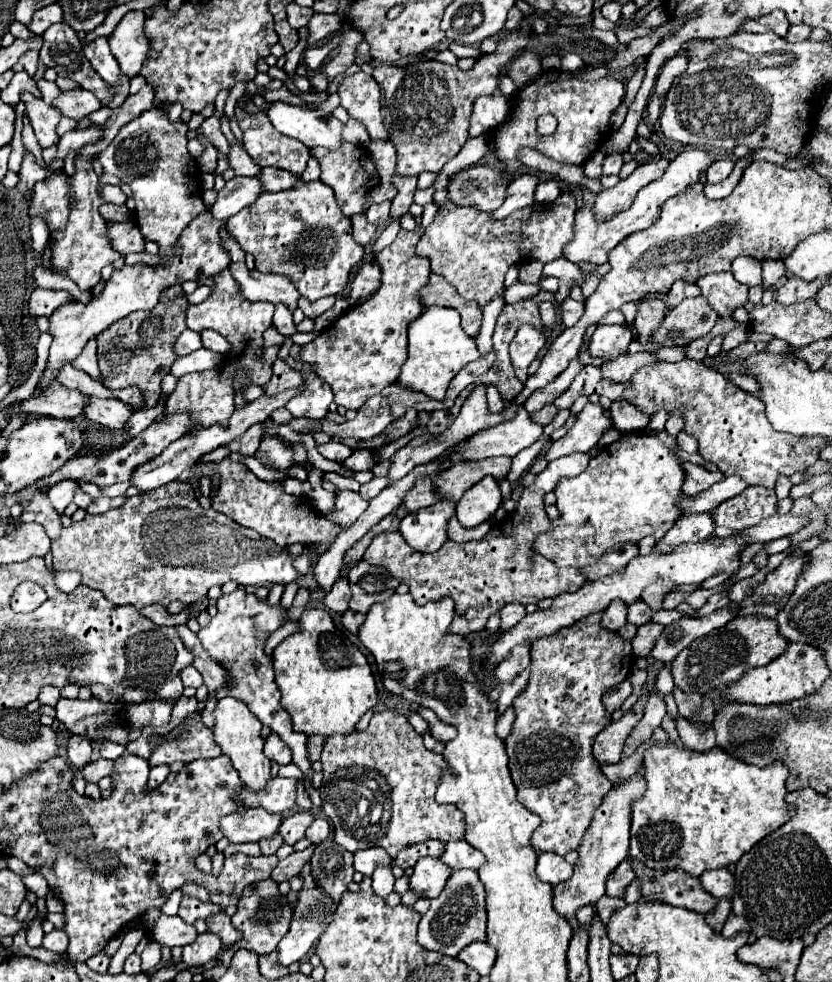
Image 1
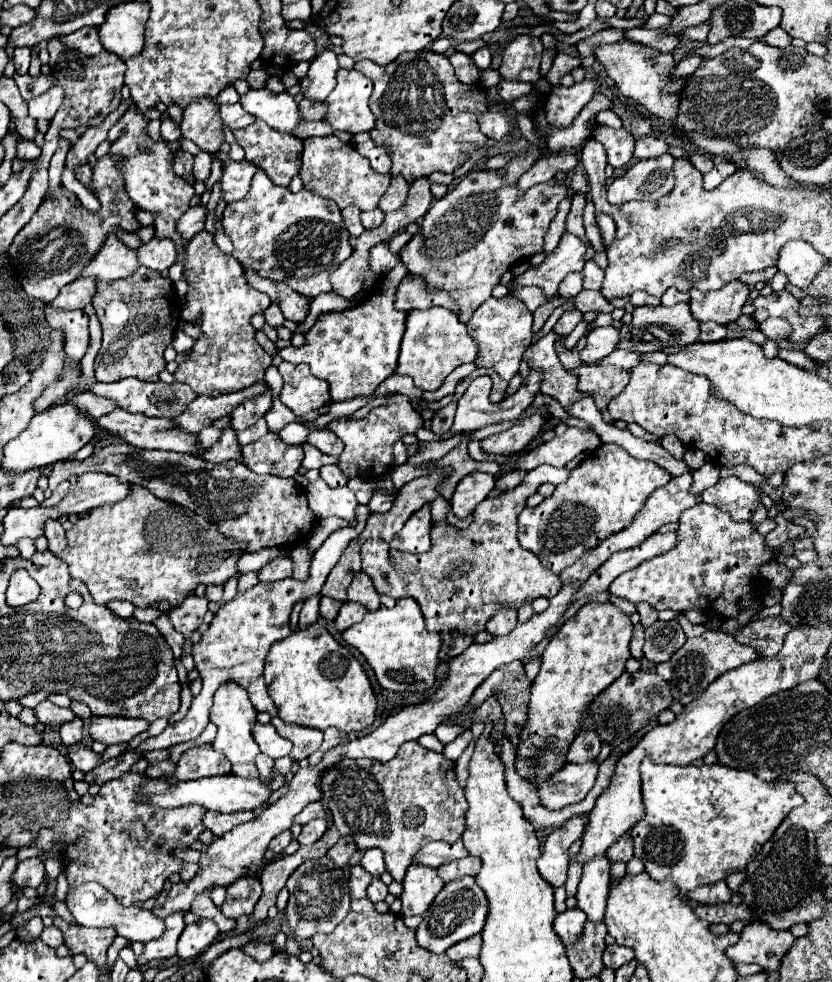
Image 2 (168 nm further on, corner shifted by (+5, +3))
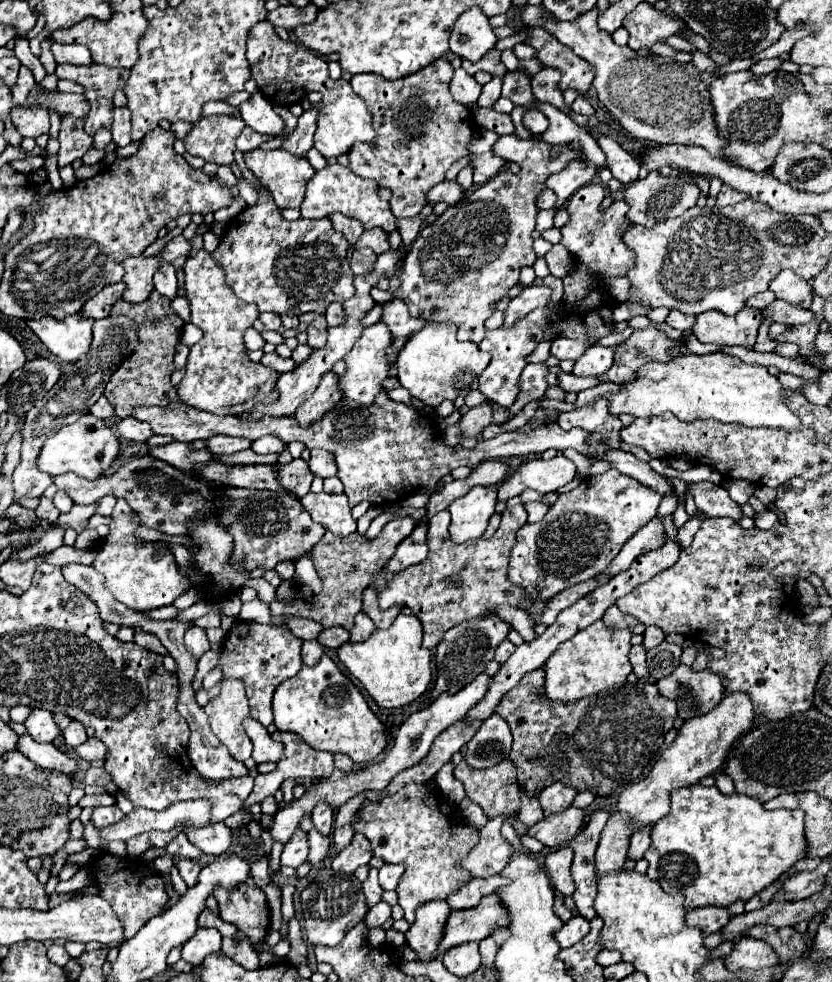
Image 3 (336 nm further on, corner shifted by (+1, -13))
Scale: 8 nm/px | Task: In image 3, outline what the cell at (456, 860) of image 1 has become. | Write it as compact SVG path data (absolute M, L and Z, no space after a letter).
M493 876L493 878L473 878L465 886L461 886L457 892L449 894L447 904L451 908L473 908L473 906L479 904L479 900L483 896L493 894L503 884L509 884L509 882L507 880L501 880L501 876Z

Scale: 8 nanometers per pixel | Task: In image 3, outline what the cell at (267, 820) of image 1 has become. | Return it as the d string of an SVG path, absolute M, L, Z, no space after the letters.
M223 822L209 824L205 828L187 828L185 834L191 844L201 848L205 854L213 854L213 856L225 854L233 840L231 828L227 828Z

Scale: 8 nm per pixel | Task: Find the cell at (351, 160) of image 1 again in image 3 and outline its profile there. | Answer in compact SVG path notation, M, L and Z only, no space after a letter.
M327 164L323 170L317 170L315 176L309 180L305 200L301 204L301 216L303 218L327 218L335 212L341 212L349 218L357 218L359 222L363 222L365 230L379 226L389 234L397 228L397 220L389 208L389 202L381 200L377 190L379 190L377 182L357 176L349 166Z

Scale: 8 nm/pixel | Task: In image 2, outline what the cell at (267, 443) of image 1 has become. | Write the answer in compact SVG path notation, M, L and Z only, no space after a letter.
M267 432L261 440L243 446L243 464L257 474L293 478L301 468L303 450L285 444L277 434Z

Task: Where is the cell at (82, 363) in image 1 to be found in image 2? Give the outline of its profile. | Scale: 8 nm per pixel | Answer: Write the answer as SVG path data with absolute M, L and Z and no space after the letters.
M45 306L43 314L49 328L65 332L65 354L69 360L81 360L89 346L89 316L83 310L53 310L49 306Z

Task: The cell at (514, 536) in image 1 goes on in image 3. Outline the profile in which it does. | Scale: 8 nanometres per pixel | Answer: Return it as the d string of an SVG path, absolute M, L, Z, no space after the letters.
M523 504L505 508L501 514L501 526L489 540L479 538L465 544L455 544L449 538L449 512L437 512L429 520L429 558L425 562L397 572L393 578L387 578L383 570L373 574L373 586L379 592L379 608L387 610L395 604L405 604L411 608L411 612L423 624L423 644L429 650L433 650L445 632L455 624L491 616L493 608L501 604L509 604L527 612L529 622L535 626L541 620L549 600L527 596L525 588L509 582L507 578L509 554L515 544L515 534L523 524L527 524L527 512Z

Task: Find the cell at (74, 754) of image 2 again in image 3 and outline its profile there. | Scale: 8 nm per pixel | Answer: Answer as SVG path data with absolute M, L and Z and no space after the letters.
M29 734L19 736L19 750L31 758L37 766L49 768L49 770L59 770L65 774L75 774L79 772L77 760L69 758L65 752L57 750L53 744L39 744L35 742Z

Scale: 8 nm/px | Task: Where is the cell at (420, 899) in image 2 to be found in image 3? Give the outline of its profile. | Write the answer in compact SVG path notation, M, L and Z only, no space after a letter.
M429 900L417 908L415 922L405 932L407 944L419 952L421 960L437 958L437 940L441 940L441 928L449 916L451 908L445 900Z

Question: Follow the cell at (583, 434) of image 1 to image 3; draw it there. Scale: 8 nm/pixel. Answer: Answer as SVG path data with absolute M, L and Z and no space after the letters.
M557 454L551 460L535 458L531 462L525 462L519 470L515 470L505 478L505 482L499 486L499 500L519 496L527 488L539 494L555 492L573 478L575 478L575 464L563 454Z

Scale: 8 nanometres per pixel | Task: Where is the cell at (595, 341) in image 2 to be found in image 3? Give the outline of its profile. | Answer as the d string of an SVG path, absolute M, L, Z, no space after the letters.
M591 346L585 354L575 362L573 374L575 376L601 376L613 366L613 348L605 346Z

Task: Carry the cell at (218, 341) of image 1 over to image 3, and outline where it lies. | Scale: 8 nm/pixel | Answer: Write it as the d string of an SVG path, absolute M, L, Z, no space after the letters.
M187 324L187 326L183 328L183 334L181 334L181 342L183 342L185 346L193 346L193 344L197 344L201 338L203 338L203 336L201 336L201 330L193 328L191 324Z

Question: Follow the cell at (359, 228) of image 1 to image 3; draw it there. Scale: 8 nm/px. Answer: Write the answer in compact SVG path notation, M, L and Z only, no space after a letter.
M333 214L329 216L329 220L333 222L333 228L337 228L345 238L347 242L351 244L351 248L355 248L355 244L359 242L361 234L363 234L363 224L359 220L353 220L353 218L347 218L343 214Z

